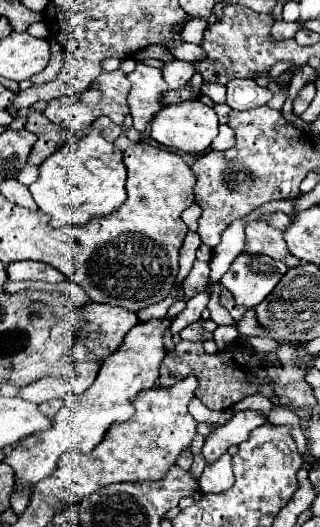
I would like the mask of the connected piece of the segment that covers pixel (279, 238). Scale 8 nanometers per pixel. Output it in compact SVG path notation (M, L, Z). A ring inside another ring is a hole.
M273 212L273 214L265 214L253 222L247 224L245 234L245 252L249 254L267 254L273 260L283 260L289 268L295 268L299 264L303 264L299 258L295 258L285 244L285 230L291 224L289 214L283 212Z

